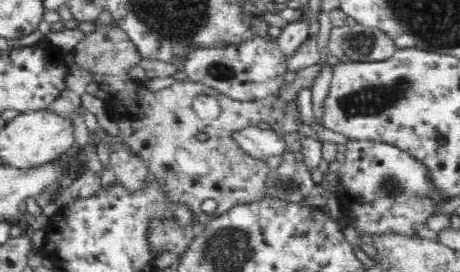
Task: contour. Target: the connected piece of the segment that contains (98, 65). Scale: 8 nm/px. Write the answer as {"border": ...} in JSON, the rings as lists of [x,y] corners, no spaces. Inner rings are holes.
{"border":[[[96,18],[93,21],[95,30],[91,34],[84,34],[81,42],[75,46],[72,52],[75,66],[79,66],[81,70],[89,72],[91,78],[95,80],[95,84],[99,86],[99,90],[105,92],[107,96],[115,98],[115,100],[104,100],[104,104],[109,106],[107,114],[123,114],[123,116],[109,116],[121,128],[119,136],[111,136],[107,130],[96,129],[93,132],[93,136],[91,136],[91,140],[93,140],[93,144],[105,144],[111,153],[115,150],[117,144],[126,147],[129,152],[132,152],[133,156],[136,156],[146,164],[148,174],[145,175],[144,183],[147,184],[147,187],[153,185],[165,193],[164,198],[168,208],[177,207],[177,204],[182,204],[185,208],[188,208],[188,211],[192,214],[192,219],[186,225],[177,223],[173,217],[169,219],[169,217],[163,215],[151,217],[146,226],[146,232],[148,232],[146,242],[148,242],[148,247],[152,254],[156,255],[161,250],[165,250],[176,252],[181,256],[185,252],[189,241],[197,233],[200,233],[208,222],[217,218],[221,213],[227,212],[236,204],[259,200],[265,196],[264,180],[270,169],[265,161],[247,154],[237,142],[236,137],[233,136],[233,132],[240,132],[243,128],[251,126],[255,127],[260,120],[273,124],[275,121],[285,118],[288,111],[288,102],[279,95],[269,95],[261,100],[252,101],[233,100],[228,96],[221,95],[212,88],[191,82],[188,76],[184,80],[175,81],[170,86],[157,92],[151,92],[143,83],[131,76],[131,68],[139,66],[140,63],[143,63],[143,60],[137,46],[129,39],[125,29],[115,24],[116,21],[114,20],[114,25],[111,26],[111,24],[99,24]],[[199,94],[207,94],[207,96],[213,96],[217,100],[220,108],[217,119],[202,120],[195,113],[193,99]],[[197,134],[207,134],[207,140],[199,140]],[[205,200],[216,201],[217,207],[213,212],[207,213],[203,211],[201,204]]]}

